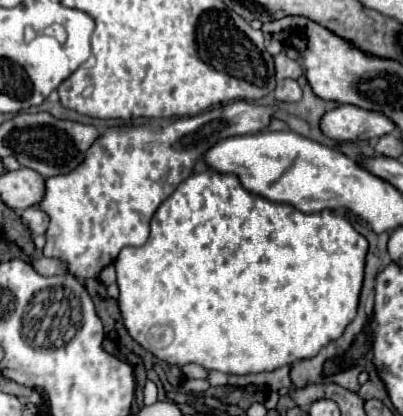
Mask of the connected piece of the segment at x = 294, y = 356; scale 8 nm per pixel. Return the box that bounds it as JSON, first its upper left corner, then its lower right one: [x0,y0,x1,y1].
[115,169,369,375]

